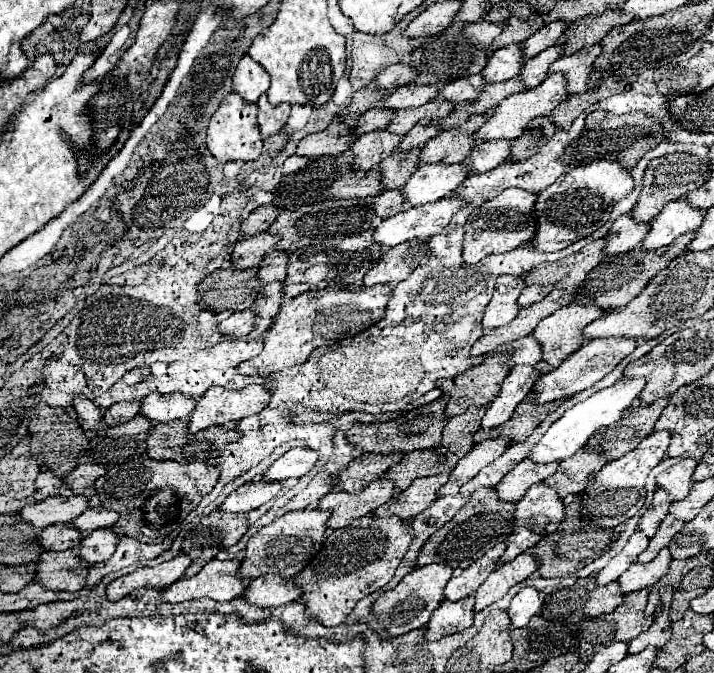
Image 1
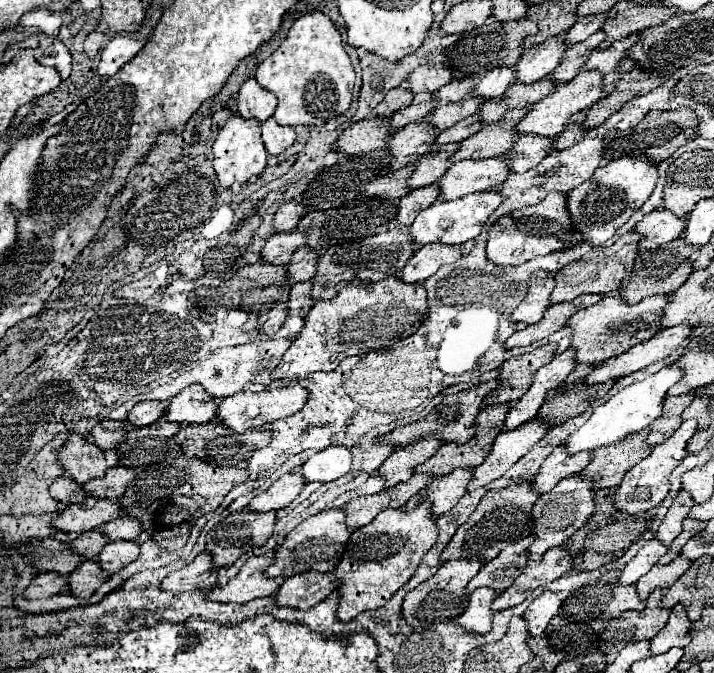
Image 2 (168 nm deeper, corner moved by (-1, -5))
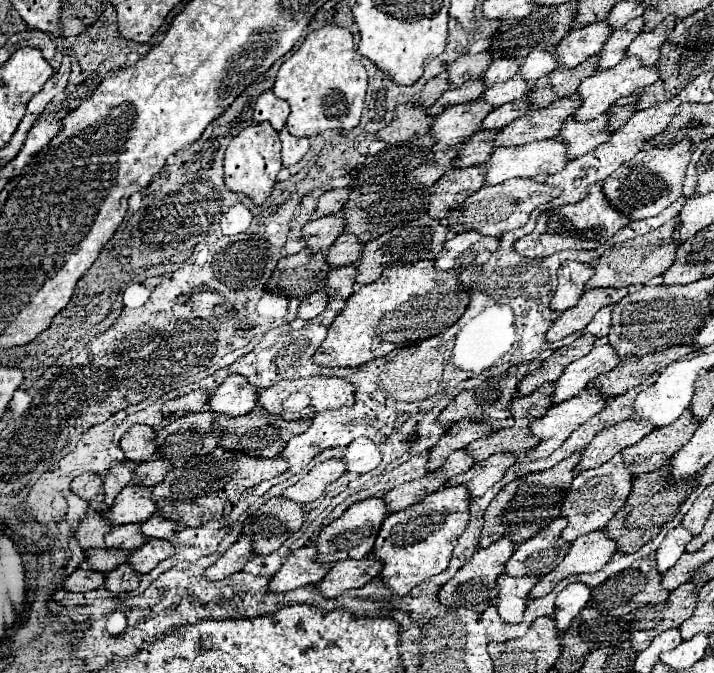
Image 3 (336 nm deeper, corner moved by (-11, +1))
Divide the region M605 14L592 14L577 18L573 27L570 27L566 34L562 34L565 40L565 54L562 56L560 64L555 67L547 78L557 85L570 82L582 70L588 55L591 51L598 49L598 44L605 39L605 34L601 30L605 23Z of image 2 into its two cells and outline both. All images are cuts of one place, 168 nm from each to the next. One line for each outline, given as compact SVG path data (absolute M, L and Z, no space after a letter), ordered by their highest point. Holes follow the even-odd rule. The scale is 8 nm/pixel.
M592 14L588 16L582 16L577 18L573 27L570 27L566 34L562 34L563 40L565 40L565 47L571 47L574 44L580 43L587 39L588 36L593 35L596 31L601 30L603 23L605 23L605 14Z
M599 30L588 36L584 41L566 48L560 64L555 67L551 74L548 74L547 78L550 78L556 86L570 82L580 73L588 55L591 51L598 49L598 44L603 39L605 39L605 34L602 30Z

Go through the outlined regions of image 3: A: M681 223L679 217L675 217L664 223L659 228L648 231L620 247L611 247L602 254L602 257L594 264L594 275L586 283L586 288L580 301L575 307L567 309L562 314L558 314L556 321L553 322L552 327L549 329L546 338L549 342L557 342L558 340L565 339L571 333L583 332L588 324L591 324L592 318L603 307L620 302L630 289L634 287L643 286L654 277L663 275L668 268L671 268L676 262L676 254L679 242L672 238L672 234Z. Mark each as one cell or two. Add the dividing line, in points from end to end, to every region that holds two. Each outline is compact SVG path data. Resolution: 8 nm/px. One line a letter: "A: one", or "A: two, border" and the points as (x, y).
A: two, border (586, 288), (626, 286), (629, 289)

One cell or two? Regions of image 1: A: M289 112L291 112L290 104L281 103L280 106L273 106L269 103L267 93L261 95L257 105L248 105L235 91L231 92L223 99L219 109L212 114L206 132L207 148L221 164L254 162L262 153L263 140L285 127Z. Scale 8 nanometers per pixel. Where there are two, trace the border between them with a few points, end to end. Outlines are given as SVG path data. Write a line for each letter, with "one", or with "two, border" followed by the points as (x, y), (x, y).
A: two, border (257, 105), (258, 128), (264, 138)

